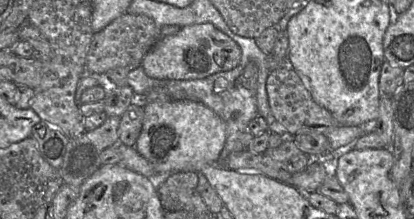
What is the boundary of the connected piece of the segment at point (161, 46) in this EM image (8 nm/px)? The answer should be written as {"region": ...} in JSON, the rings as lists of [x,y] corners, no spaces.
{"region":[[[211,23],[182,27],[177,33],[161,37],[145,54],[141,67],[155,79],[202,79],[235,68],[241,61],[241,49],[230,37]]]}

